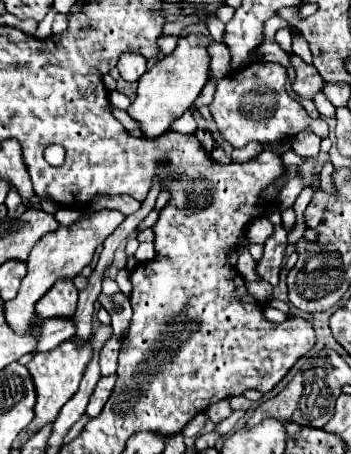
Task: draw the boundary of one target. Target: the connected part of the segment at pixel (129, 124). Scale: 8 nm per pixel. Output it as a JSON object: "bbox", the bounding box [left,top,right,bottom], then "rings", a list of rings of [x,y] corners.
{"bbox":[111,105,139,130],"rings":[[[111,105],[111,112],[113,113],[113,116],[125,127],[126,130],[135,128],[139,129],[139,123],[137,123],[137,121],[133,121],[126,111],[117,109]]]}

